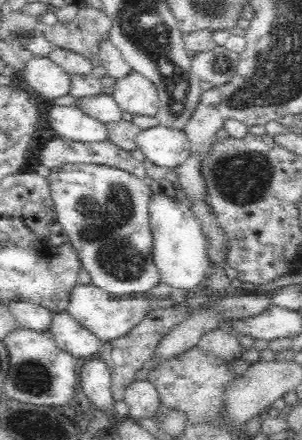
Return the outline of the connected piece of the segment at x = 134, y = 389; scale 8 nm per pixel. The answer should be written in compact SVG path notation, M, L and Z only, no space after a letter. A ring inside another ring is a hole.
M135 380L125 389L123 400L129 407L129 414L135 419L155 418L160 398L157 389L148 380Z

